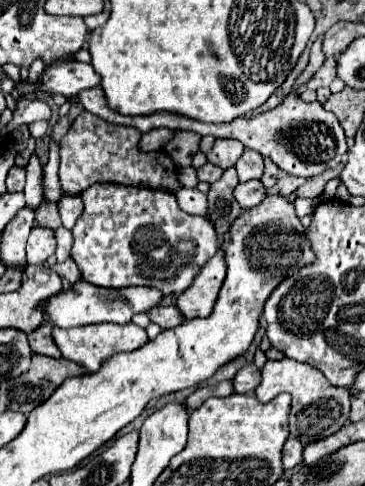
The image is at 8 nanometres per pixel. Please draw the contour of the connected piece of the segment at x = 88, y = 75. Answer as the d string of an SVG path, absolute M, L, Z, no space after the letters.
M72 61L60 67L50 67L44 71L42 93L60 93L64 97L76 97L84 89L100 85L100 75L88 63Z

